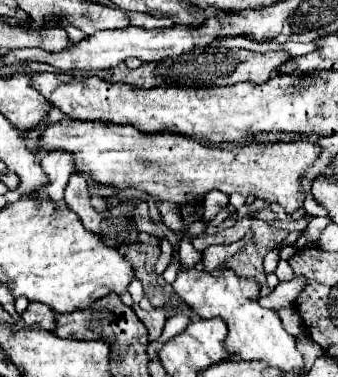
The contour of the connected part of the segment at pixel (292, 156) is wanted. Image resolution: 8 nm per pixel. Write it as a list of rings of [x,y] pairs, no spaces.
[[[63,119],[59,123],[47,125],[43,135],[39,137],[37,151],[67,151],[75,155],[75,169],[81,173],[91,175],[101,185],[113,185],[117,189],[141,189],[147,191],[157,201],[171,201],[171,203],[185,203],[185,197],[203,199],[209,191],[217,189],[225,195],[241,193],[245,197],[259,197],[267,203],[279,203],[285,207],[287,213],[297,211],[303,207],[305,195],[299,193],[301,177],[319,157],[321,147],[301,139],[295,143],[257,143],[251,141],[249,145],[241,145],[235,149],[217,149],[203,145],[191,137],[181,137],[179,133],[165,131],[165,133],[143,133],[137,131],[133,125],[113,125],[113,123],[97,123],[97,121],[73,121]]]

